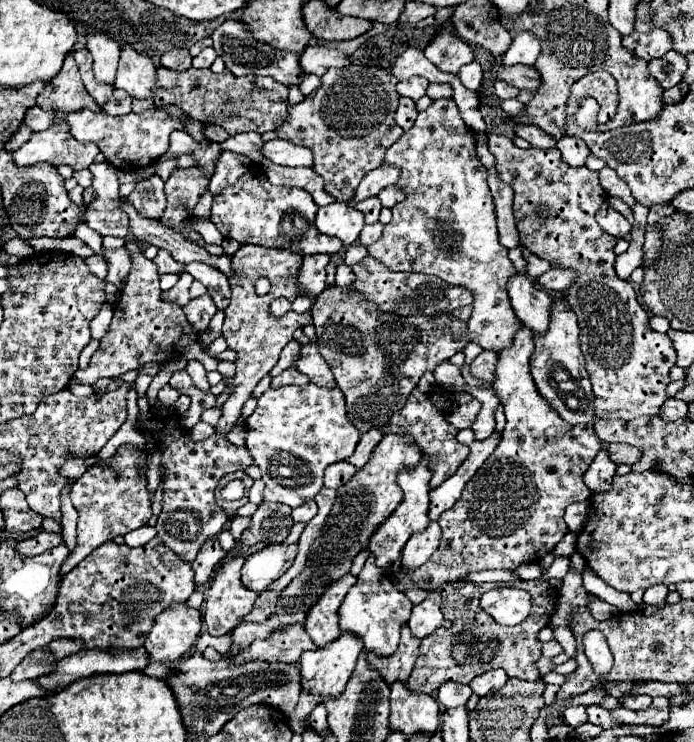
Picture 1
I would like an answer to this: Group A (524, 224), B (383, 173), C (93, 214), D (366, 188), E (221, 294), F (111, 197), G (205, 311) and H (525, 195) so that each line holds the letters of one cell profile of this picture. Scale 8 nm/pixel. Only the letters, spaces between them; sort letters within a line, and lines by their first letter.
A H
B D
C F
E
G

